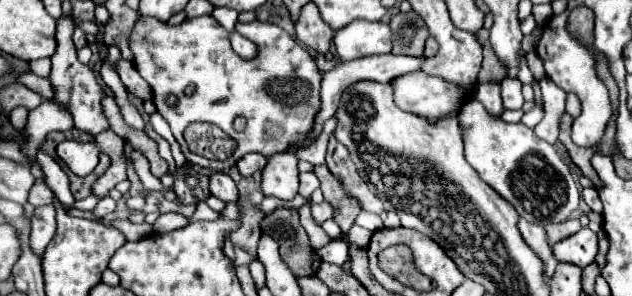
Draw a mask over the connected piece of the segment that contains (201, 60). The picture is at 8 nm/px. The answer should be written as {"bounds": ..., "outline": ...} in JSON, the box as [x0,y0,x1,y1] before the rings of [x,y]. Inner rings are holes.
{"bounds":[130,16,322,172],"outline":[[[138,16],[130,34],[134,66],[140,76],[152,86],[152,102],[168,122],[186,160],[218,172],[226,172],[238,162],[238,158],[248,152],[258,152],[270,158],[286,150],[290,144],[294,144],[294,140],[298,140],[312,128],[314,116],[320,108],[322,74],[318,72],[314,58],[294,38],[290,38],[286,30],[260,20],[248,24],[238,22],[236,30],[256,44],[256,58],[240,58],[230,46],[228,32],[212,16],[186,18],[176,26],[160,22],[152,16]],[[188,84],[196,84],[196,94],[184,94],[182,88],[186,88]],[[170,92],[178,96],[176,106],[168,106],[164,102]],[[238,116],[244,116],[248,122],[244,132],[236,132],[232,128],[232,122]],[[192,122],[212,122],[222,128],[238,144],[234,154],[224,162],[192,154],[182,138],[184,128]]]}

